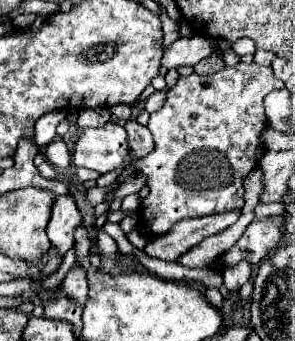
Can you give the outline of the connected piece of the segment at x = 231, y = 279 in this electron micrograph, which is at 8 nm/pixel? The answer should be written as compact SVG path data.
M241 261L237 265L229 265L223 269L223 279L225 279L225 285L231 293L237 293L241 289L241 285L247 283L249 277L251 277L251 265L247 261Z

